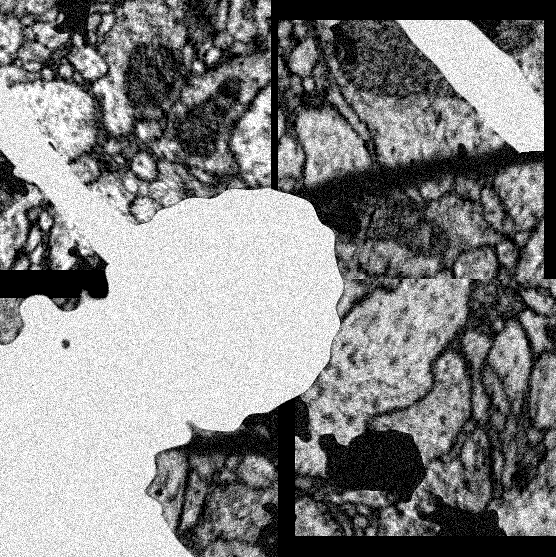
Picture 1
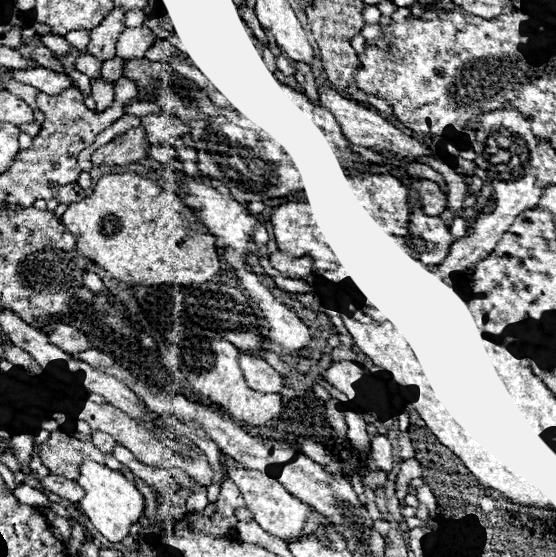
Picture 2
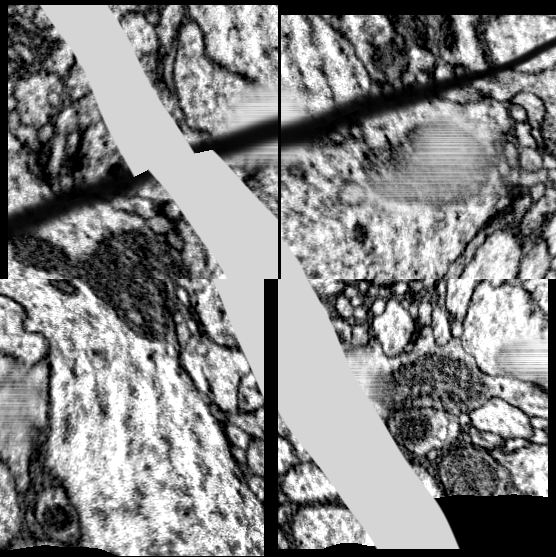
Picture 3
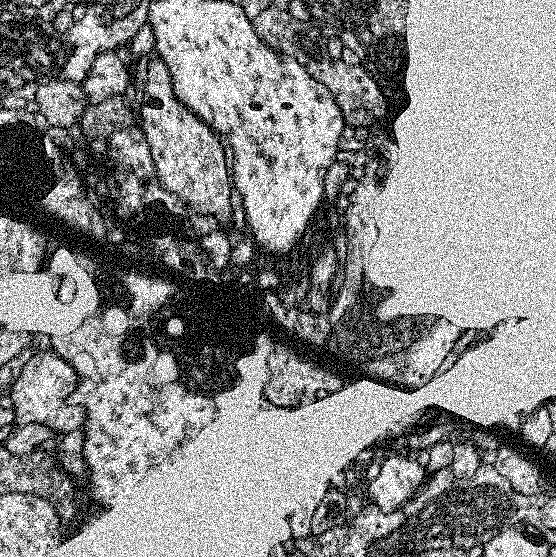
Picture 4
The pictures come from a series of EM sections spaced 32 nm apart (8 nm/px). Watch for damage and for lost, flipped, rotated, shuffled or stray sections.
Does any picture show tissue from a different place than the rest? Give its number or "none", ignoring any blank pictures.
2

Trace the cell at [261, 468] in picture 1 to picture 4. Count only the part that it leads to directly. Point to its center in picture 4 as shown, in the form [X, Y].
[24, 439]

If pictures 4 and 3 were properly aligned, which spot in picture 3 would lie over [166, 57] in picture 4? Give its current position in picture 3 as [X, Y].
[200, 21]

